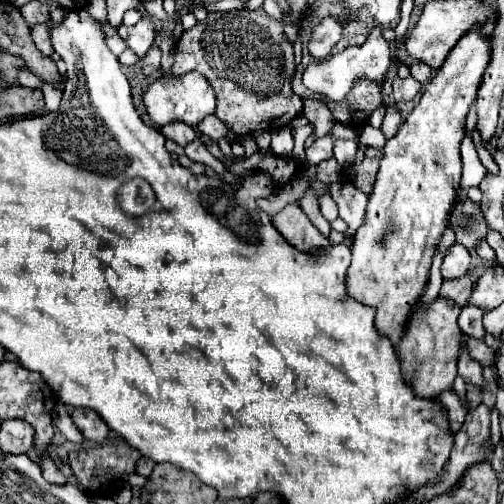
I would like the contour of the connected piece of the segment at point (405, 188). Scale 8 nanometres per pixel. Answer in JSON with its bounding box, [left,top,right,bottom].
[348,30,492,344]

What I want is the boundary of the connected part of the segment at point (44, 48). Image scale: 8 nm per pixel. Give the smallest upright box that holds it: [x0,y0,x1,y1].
[30,24,54,56]

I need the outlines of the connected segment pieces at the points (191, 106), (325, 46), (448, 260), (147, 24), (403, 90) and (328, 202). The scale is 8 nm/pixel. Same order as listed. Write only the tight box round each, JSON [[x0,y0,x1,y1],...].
[[144,72,216,126],[308,16,344,60],[442,244,472,278],[118,16,154,58],[392,76,422,102],[320,194,338,222]]

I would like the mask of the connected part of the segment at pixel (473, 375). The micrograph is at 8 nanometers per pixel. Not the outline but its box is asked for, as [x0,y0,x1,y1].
[458,334,482,386]

